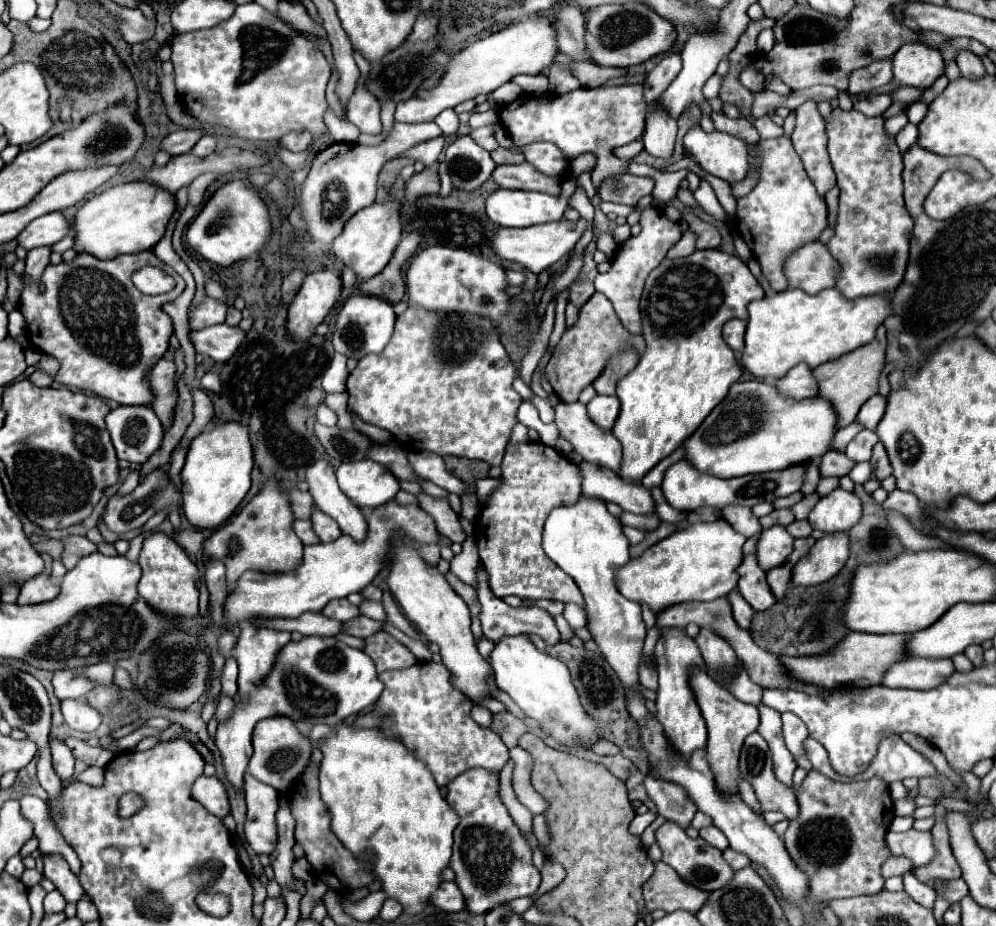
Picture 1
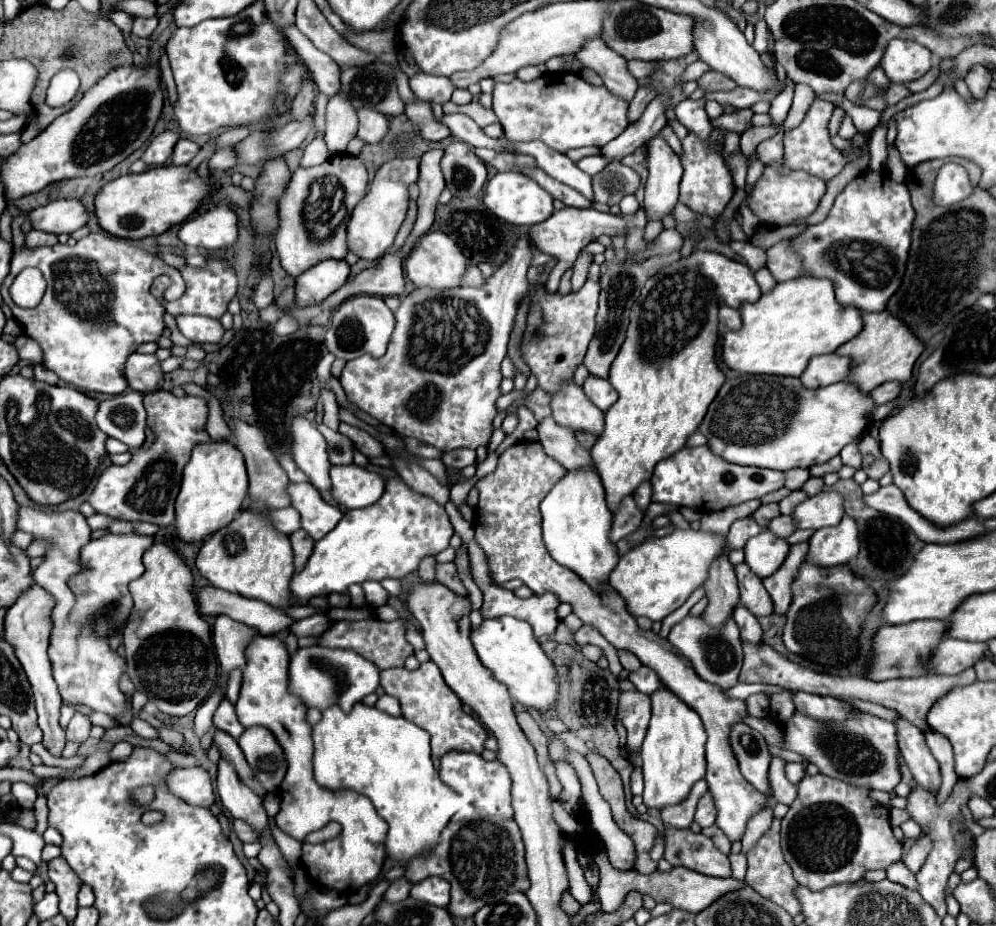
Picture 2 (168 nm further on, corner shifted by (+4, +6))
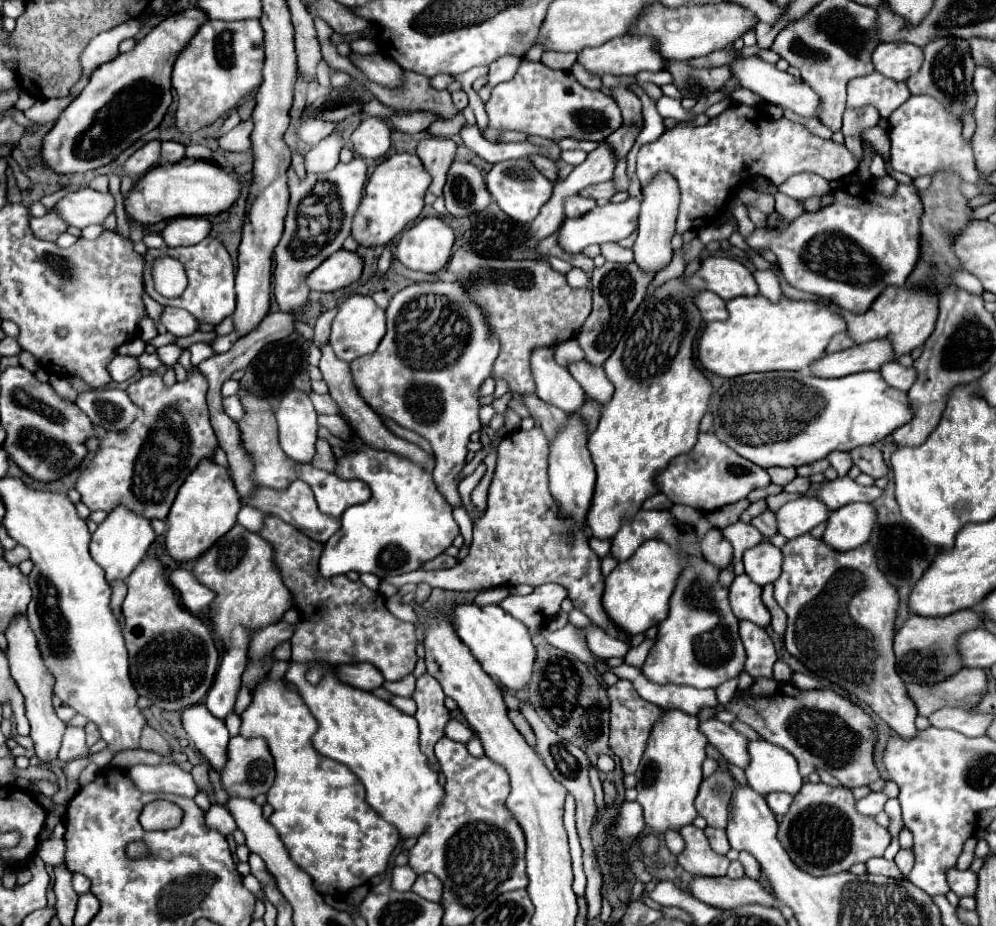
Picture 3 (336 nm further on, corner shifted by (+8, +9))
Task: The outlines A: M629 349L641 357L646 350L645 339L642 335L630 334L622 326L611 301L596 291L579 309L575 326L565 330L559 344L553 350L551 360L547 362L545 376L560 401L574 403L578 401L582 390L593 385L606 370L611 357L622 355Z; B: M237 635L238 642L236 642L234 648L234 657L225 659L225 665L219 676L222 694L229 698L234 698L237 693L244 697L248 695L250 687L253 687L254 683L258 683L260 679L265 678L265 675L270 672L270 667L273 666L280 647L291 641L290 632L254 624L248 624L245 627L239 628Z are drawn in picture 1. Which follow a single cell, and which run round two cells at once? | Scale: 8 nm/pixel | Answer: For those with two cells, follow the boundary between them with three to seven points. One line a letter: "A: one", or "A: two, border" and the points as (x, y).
A: one
B: two, border (234, 656), (237, 665), (238, 692)

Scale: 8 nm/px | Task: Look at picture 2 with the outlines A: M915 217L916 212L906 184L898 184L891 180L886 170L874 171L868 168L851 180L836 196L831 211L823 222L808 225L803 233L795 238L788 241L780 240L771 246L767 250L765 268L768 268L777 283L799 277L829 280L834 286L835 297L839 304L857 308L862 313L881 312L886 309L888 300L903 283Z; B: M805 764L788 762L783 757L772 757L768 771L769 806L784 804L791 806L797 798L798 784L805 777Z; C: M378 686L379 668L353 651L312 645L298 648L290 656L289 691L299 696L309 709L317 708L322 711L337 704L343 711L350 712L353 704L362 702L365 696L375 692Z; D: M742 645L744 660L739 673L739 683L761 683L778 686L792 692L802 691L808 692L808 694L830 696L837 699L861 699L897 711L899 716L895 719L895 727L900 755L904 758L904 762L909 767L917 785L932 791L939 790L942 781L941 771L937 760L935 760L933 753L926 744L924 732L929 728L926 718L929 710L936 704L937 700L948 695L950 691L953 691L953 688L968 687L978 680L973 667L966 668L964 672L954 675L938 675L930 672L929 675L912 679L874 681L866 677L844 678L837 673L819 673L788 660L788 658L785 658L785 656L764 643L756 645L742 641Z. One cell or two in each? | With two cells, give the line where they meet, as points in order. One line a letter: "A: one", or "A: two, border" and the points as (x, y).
A: two, border (789, 240), (792, 249), (800, 258), (802, 276)
B: two, border (785, 761), (783, 765), (784, 775), (791, 783), (797, 785)
C: one
D: two, border (899, 715), (902, 715), (923, 732)

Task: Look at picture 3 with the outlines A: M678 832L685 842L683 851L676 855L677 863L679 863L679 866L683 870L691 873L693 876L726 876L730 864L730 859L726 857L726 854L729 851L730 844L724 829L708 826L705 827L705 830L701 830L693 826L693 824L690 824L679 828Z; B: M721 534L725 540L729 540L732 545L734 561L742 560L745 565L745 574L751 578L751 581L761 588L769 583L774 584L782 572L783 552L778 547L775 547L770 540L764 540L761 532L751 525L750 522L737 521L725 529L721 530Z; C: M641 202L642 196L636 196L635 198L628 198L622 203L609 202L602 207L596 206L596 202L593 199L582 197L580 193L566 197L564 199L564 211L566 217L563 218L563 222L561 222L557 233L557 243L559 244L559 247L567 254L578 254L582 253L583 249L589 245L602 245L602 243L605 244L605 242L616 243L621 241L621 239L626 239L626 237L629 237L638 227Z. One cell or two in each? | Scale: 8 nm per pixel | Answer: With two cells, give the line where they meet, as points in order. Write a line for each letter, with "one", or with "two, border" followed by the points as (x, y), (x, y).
A: two, border (704, 830), (703, 832), (708, 843), (717, 852), (725, 855)
B: two, border (763, 540), (747, 548), (742, 553), (742, 559)
C: two, border (595, 206), (578, 216), (566, 216)

